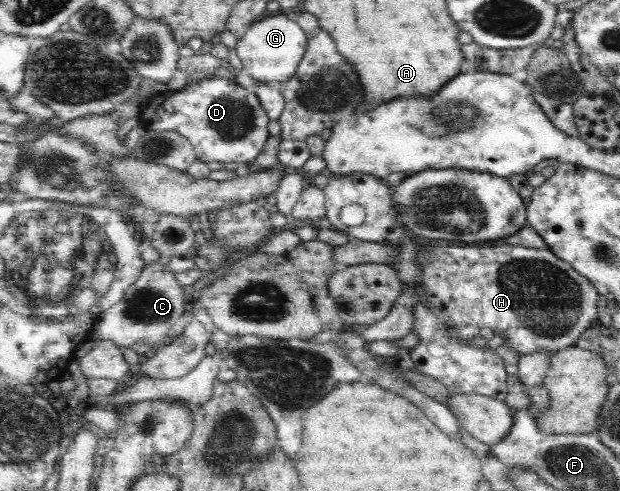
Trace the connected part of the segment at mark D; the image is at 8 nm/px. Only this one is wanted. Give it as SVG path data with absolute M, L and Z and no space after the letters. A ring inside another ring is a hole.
M206 76L198 83L186 84L179 90L170 90L146 97L140 104L141 111L137 116L146 131L159 130L162 132L175 130L180 136L186 138L192 147L197 160L202 162L237 162L255 165L256 158L264 149L270 138L268 132L267 112L262 108L255 91L252 88L245 88L236 83L235 79L227 77Z

